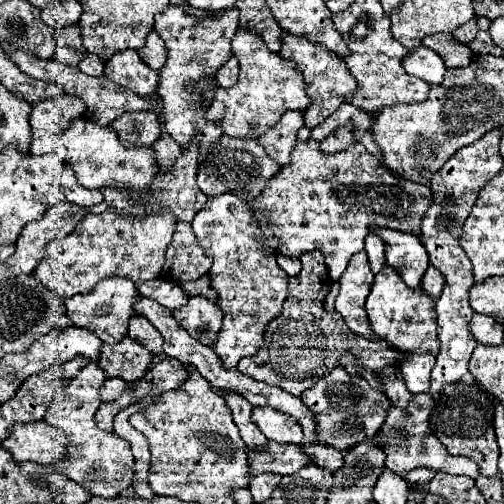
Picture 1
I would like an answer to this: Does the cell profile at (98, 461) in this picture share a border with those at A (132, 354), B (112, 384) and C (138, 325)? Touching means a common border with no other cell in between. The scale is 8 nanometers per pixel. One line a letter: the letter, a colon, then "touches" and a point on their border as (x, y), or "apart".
A: touches (101, 369)
B: touches (101, 389)
C: apart

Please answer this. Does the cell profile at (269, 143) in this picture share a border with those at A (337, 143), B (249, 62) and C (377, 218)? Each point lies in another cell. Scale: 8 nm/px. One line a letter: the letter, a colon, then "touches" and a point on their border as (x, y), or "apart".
A: apart
B: touches (278, 120)
C: touches (291, 155)

